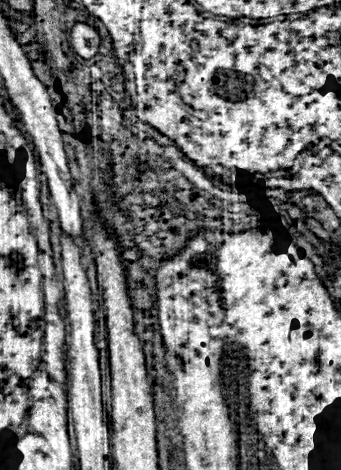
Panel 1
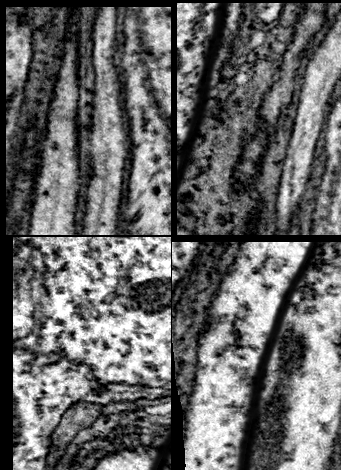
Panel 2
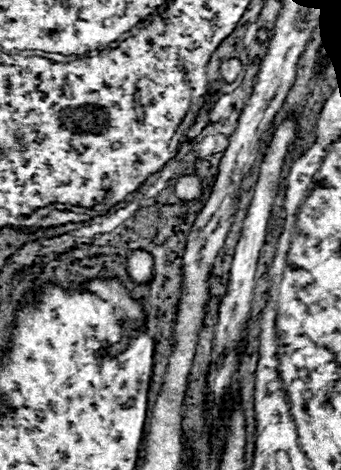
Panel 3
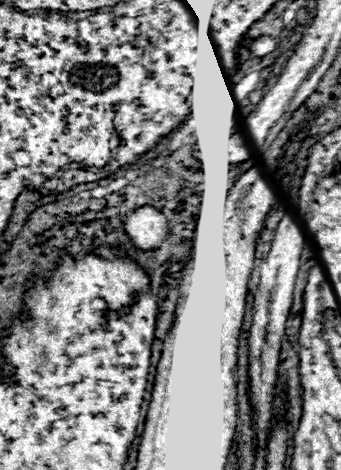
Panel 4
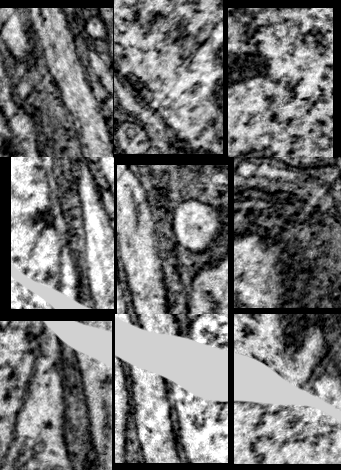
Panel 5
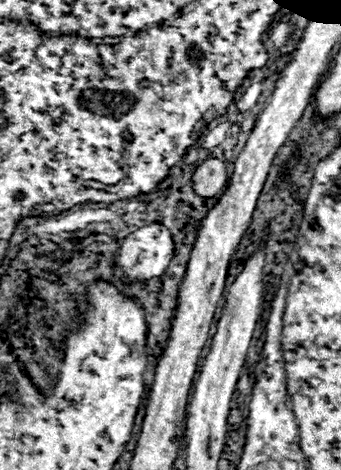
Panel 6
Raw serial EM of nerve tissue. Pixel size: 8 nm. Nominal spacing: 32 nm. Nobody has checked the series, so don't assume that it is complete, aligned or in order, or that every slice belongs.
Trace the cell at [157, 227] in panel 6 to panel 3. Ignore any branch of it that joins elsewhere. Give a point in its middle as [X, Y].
[139, 265]

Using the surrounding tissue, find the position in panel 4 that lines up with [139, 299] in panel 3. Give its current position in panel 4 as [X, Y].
[147, 261]

